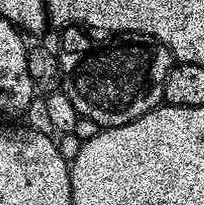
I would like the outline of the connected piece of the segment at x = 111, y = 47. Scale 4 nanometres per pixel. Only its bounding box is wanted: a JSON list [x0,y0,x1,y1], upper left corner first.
[58,25,172,128]

